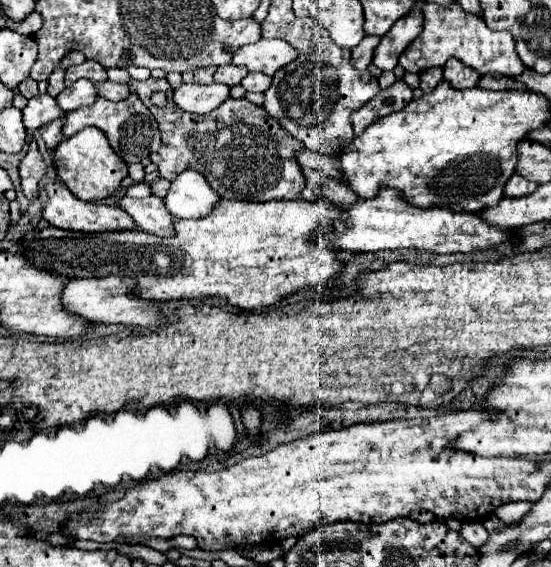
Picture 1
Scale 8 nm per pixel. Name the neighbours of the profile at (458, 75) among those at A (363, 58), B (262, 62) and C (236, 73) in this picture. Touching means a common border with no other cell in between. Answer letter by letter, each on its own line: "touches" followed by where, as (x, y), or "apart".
A: apart
B: apart
C: apart

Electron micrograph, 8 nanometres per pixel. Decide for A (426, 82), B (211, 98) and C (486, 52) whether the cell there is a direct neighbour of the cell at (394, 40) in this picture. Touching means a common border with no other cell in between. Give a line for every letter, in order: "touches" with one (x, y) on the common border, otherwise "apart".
A: apart
B: apart
C: touches (422, 24)

